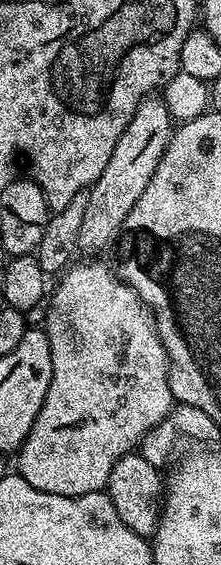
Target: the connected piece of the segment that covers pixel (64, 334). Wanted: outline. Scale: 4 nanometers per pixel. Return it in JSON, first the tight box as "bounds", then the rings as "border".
{"bounds":[16,261,176,497],"border":[[[102,261],[82,262],[86,263],[75,262],[57,280],[57,282],[59,281],[58,288],[55,291],[53,288],[52,294],[49,296],[48,306],[45,308],[47,311],[44,330],[52,349],[52,385],[48,385],[44,405],[40,409],[28,437],[16,452],[16,458],[18,458],[17,474],[22,475],[24,481],[28,481],[28,485],[32,485],[32,489],[40,489],[44,493],[56,493],[64,497],[76,497],[77,495],[102,491],[109,484],[110,474],[116,465],[116,461],[120,461],[120,457],[131,454],[141,444],[143,437],[149,431],[153,431],[156,425],[160,425],[160,421],[167,419],[171,409],[176,406],[176,400],[170,388],[170,363],[166,359],[166,350],[160,341],[157,329],[154,328],[154,321],[150,312],[142,304],[142,298],[116,274],[115,268],[113,271],[108,264],[98,263]]]}

